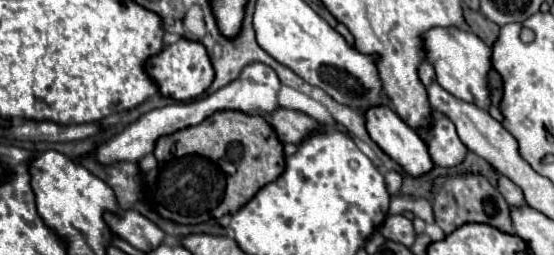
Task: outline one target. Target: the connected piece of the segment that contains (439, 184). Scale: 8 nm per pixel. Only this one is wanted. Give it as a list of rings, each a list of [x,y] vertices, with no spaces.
[[[459,175],[459,177],[441,177],[435,181],[437,195],[433,203],[435,211],[435,223],[443,229],[445,235],[453,233],[457,227],[465,225],[467,221],[477,221],[491,225],[503,233],[513,233],[511,217],[509,217],[509,205],[501,197],[495,185],[491,185],[485,177],[481,175]]]

